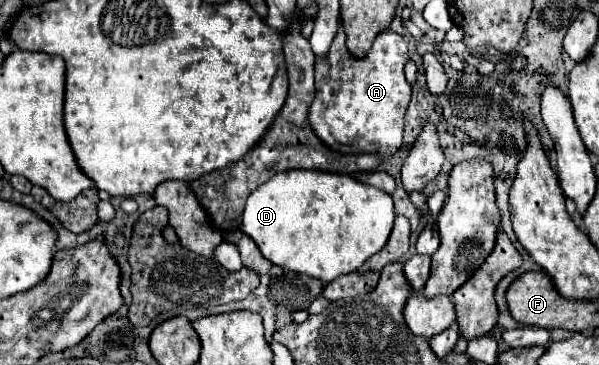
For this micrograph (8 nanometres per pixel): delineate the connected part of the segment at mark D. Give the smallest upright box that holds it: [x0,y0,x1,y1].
[242,170,394,284]

